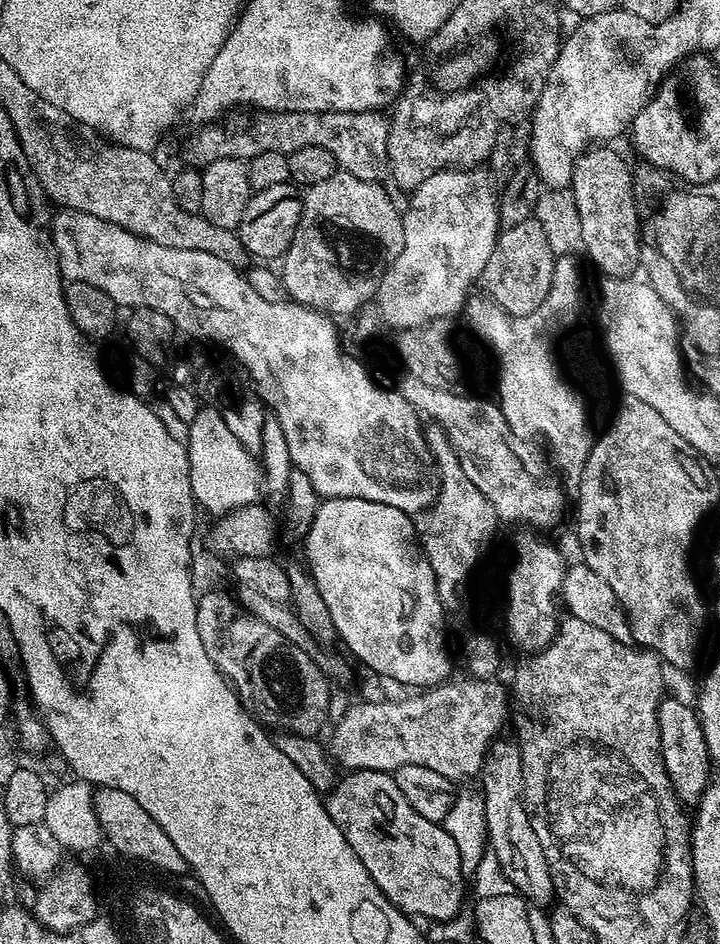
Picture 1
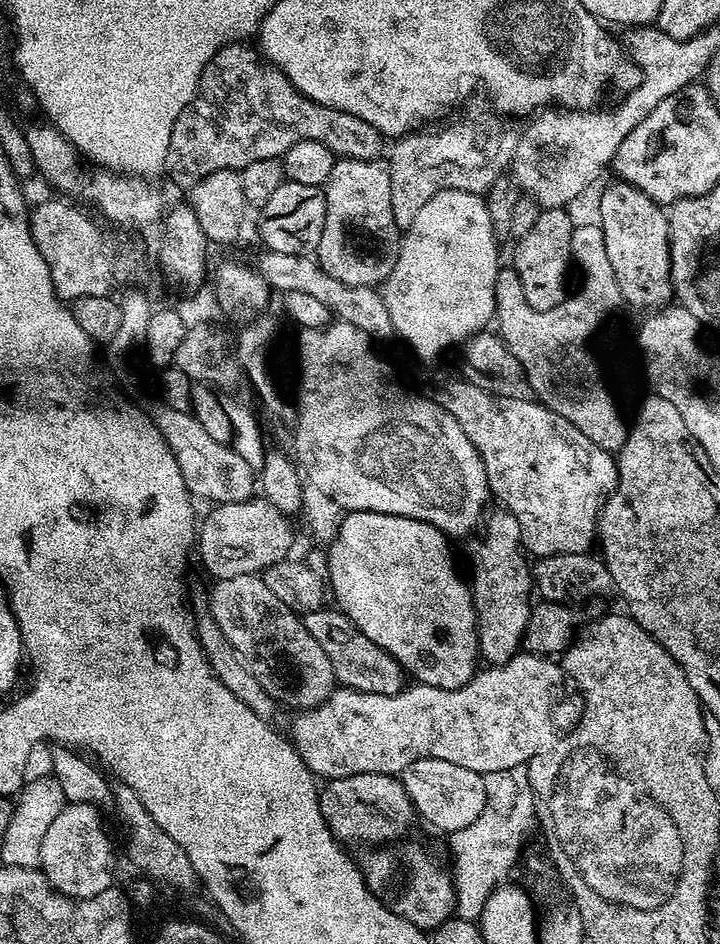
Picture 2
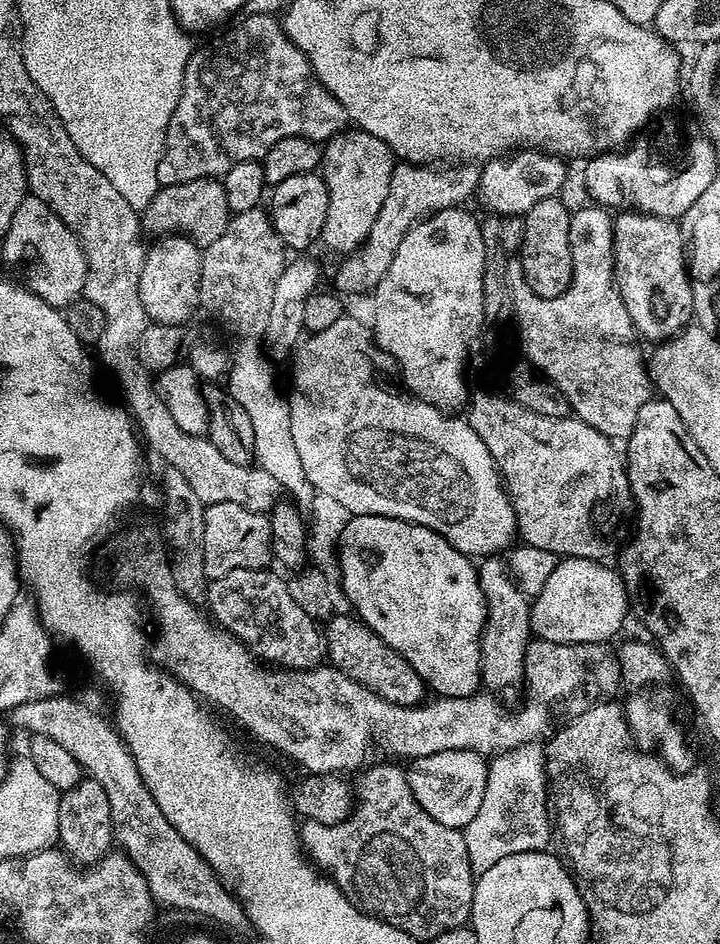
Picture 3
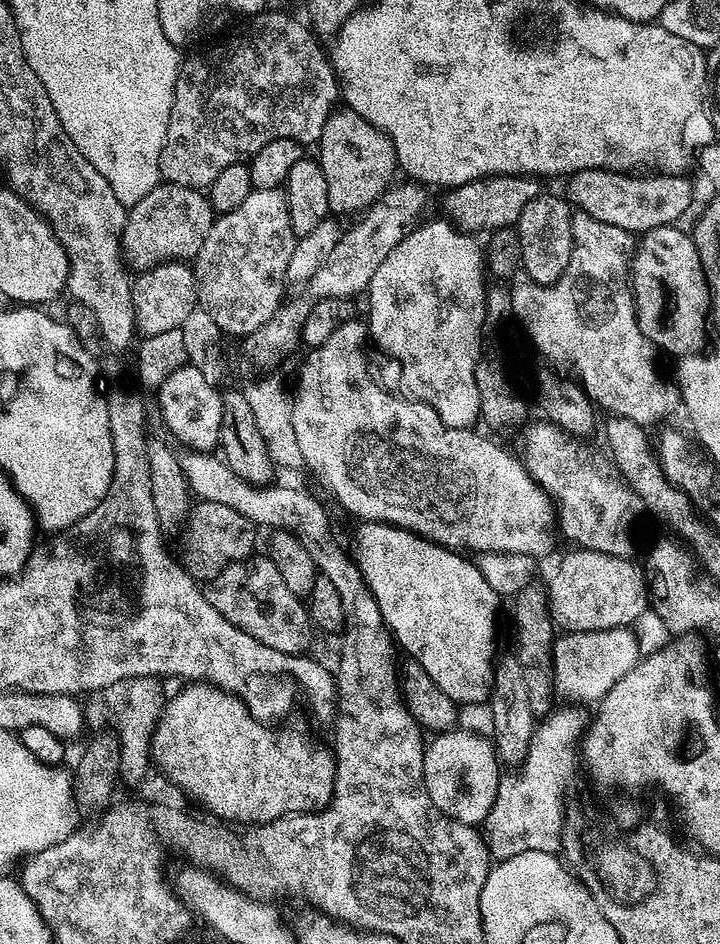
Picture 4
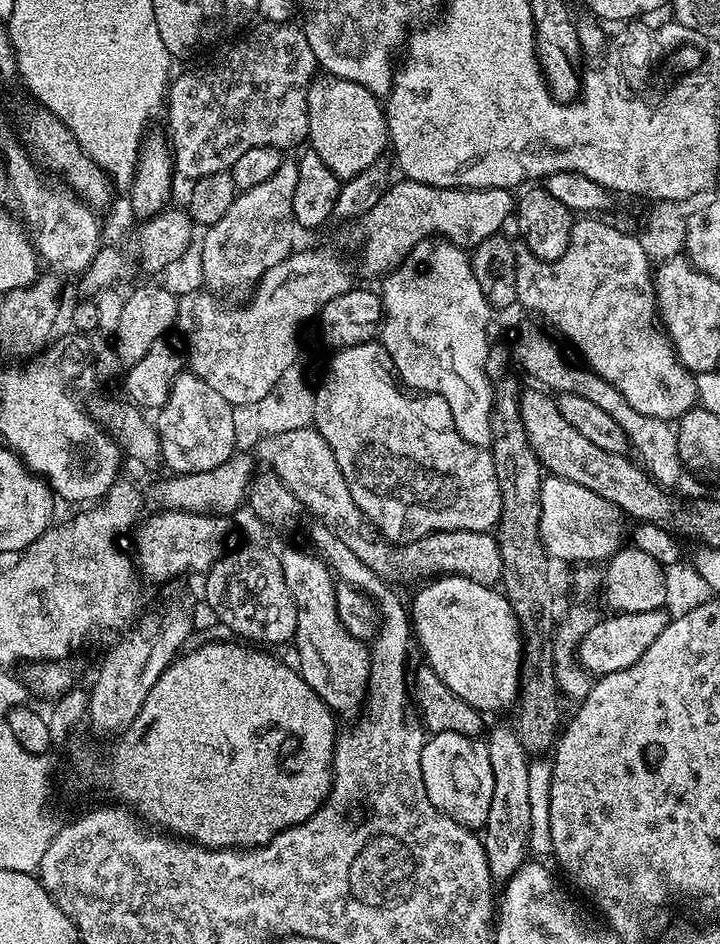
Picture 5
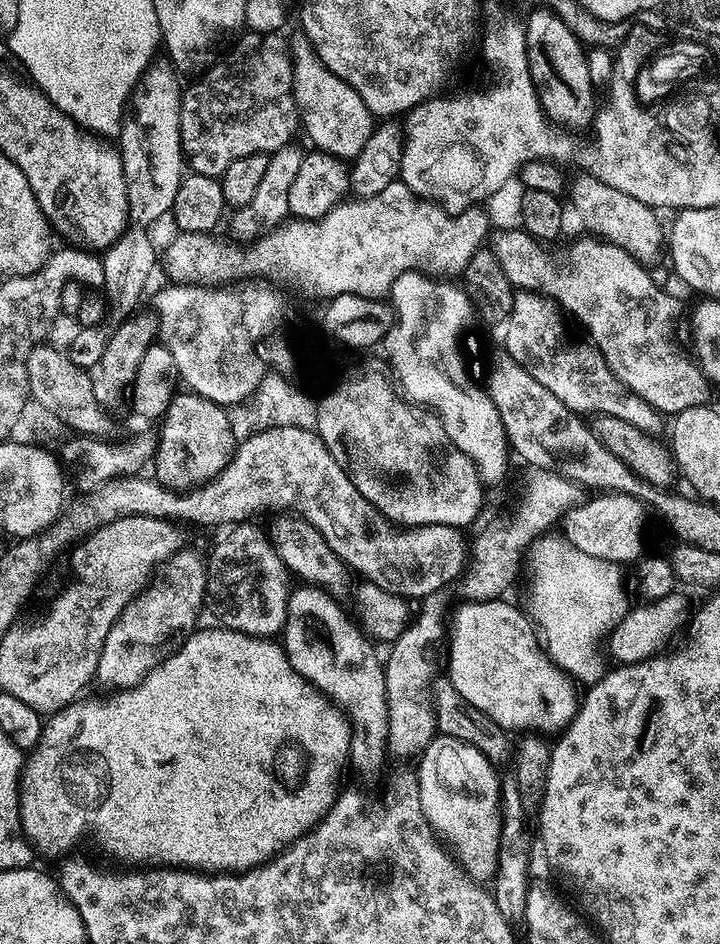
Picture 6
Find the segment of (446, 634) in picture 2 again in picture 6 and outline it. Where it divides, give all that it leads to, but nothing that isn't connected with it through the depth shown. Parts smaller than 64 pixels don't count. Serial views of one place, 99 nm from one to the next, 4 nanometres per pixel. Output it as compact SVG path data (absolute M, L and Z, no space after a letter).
M507 599L498 600L474 600L471 602L461 603L461 608L455 609L454 615L450 620L450 639L446 644L446 653L448 652L448 672L446 679L452 683L454 690L458 690L458 694L462 694L462 698L466 698L466 702L470 702L474 706L478 706L478 710L482 710L482 714L490 714L490 718L494 718L494 722L498 722L498 726L508 729L512 734L559 734L567 728L568 723L576 716L576 709L580 707L581 697L576 696L577 681L573 680L567 672L564 672L549 658L548 653L542 643L541 637L538 635L537 629L534 627L531 619L523 611L520 612L512 604L507 604Z

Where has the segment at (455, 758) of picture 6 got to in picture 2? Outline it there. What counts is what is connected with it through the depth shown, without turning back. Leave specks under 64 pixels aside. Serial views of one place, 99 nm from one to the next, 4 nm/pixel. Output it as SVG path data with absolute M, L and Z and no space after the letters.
M431 758L415 760L402 769L402 786L403 782L403 795L409 796L412 808L446 834L453 834L468 824L474 824L486 807L486 791L481 773L471 772L454 762Z

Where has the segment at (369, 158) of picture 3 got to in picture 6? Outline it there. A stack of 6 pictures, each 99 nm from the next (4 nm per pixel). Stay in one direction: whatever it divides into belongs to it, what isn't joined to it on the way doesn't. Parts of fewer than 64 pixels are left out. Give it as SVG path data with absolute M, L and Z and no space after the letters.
M297 34L290 40L290 61L292 63L292 93L296 99L296 110L302 132L313 140L315 147L332 156L339 156L346 162L356 160L367 139L372 134L374 117L372 111L358 98L354 90L338 74L334 74L319 60L307 36Z

